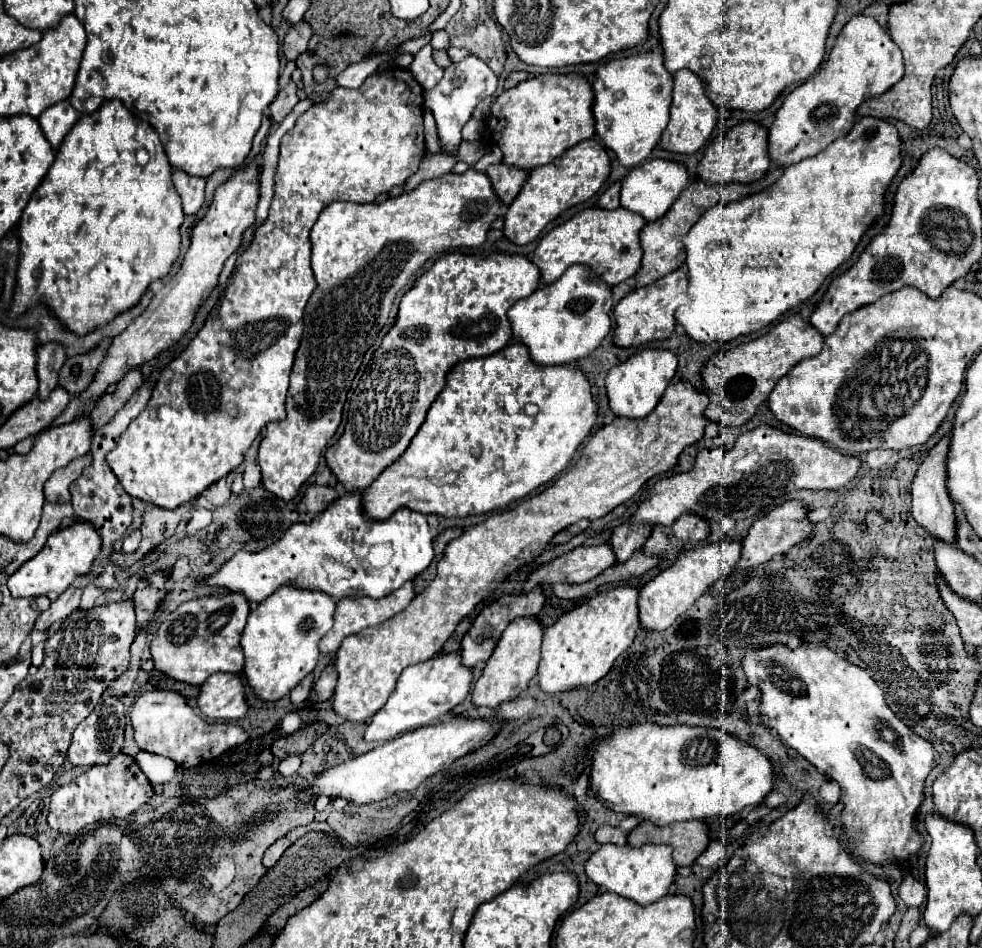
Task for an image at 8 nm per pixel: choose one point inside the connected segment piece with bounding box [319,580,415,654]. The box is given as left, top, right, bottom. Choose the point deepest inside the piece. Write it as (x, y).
(352, 615)

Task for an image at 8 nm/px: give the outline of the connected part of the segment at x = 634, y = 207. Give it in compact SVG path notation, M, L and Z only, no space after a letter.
M649 160L643 162L641 166L635 166L621 184L621 206L641 214L647 222L653 222L661 218L673 204L675 200L683 194L685 186L689 180L689 170L685 164L675 162L675 160Z

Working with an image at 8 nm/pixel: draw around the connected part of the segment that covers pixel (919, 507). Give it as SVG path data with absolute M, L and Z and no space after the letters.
M949 434L931 450L931 454L927 456L927 460L919 466L915 478L913 478L913 486L911 486L911 496L913 496L913 518L939 542L957 546L957 536L955 536L955 506L947 496L947 488L945 488L945 456L947 456L947 448L949 448Z

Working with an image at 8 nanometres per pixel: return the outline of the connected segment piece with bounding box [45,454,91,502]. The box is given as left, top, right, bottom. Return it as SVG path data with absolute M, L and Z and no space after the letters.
M83 454L75 462L67 464L61 470L55 470L53 476L45 484L45 498L47 502L69 502L69 484L81 474L81 470L91 462L91 454Z

